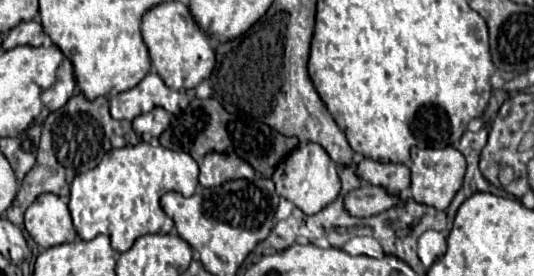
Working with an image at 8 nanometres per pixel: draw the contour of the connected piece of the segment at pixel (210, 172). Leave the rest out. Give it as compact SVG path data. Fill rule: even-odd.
M210 152L210 154L206 154L204 164L200 166L200 184L204 188L212 188L212 186L224 184L228 180L252 178L254 174L256 172L248 162L244 162L236 156Z

